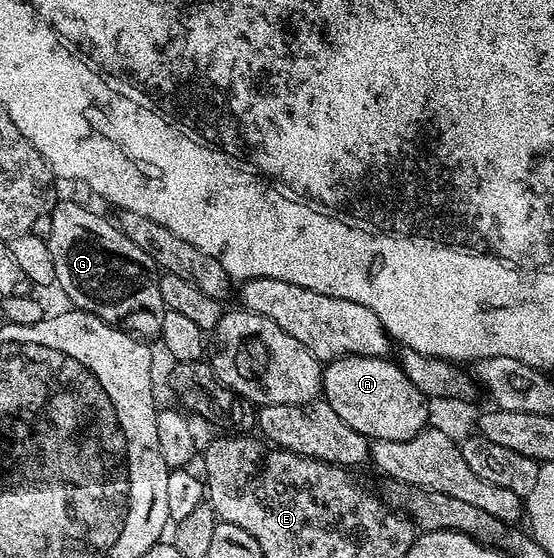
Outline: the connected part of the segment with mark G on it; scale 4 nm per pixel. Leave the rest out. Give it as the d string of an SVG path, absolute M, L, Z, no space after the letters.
M60 200L52 208L51 226L46 237L49 251L53 254L53 267L57 267L55 276L58 288L63 288L70 304L77 309L84 309L101 318L105 323L115 325L127 333L133 333L140 339L158 338L163 332L163 300L159 290L161 270L137 243L125 239L114 220L106 221L99 213L78 205L75 201Z

